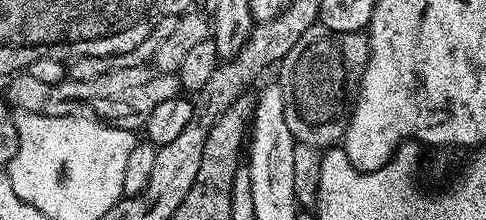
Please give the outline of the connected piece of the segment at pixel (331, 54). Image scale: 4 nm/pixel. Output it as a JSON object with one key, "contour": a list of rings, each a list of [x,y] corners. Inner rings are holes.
{"contour":[[[320,23],[313,25],[304,35],[300,35],[296,47],[288,51],[280,63],[282,78],[280,84],[284,91],[284,119],[288,119],[288,131],[292,131],[298,145],[308,145],[311,149],[325,151],[337,146],[345,138],[346,128],[350,126],[350,115],[358,96],[358,87],[370,58],[370,38],[365,32],[349,33],[332,31]]]}

